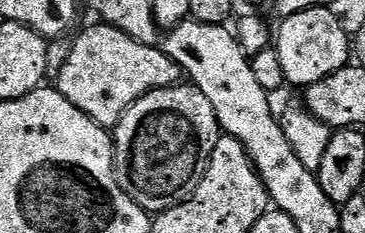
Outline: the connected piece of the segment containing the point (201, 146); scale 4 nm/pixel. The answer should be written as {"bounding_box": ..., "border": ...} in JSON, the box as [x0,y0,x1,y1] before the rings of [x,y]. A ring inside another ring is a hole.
{"bounding_box":[113,84,219,216],"border":[[[176,84],[144,94],[113,127],[115,179],[121,192],[155,216],[181,205],[201,184],[219,137],[213,104],[196,86]]]}

